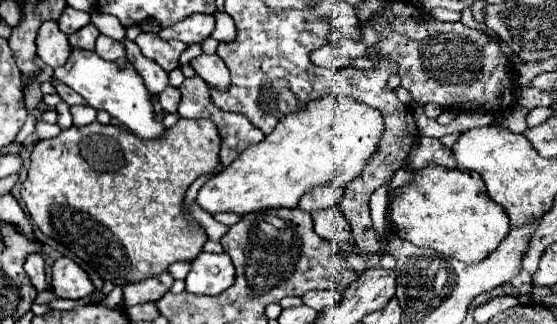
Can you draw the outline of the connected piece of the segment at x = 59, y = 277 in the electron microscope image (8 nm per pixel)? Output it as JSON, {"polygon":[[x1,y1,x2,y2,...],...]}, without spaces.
{"polygon":[[61,257,53,265,51,289,61,299,83,299,95,293,95,287,89,275,69,257]]}

